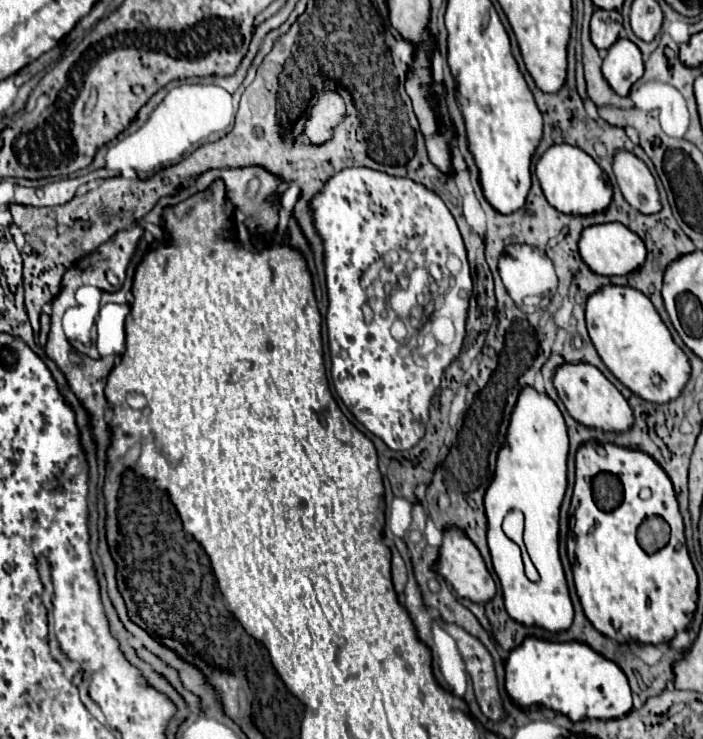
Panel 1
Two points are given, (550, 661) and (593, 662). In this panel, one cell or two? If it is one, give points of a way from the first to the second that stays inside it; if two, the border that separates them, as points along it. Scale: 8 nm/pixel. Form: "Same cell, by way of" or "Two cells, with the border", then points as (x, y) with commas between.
Same cell, by way of (572, 664)

